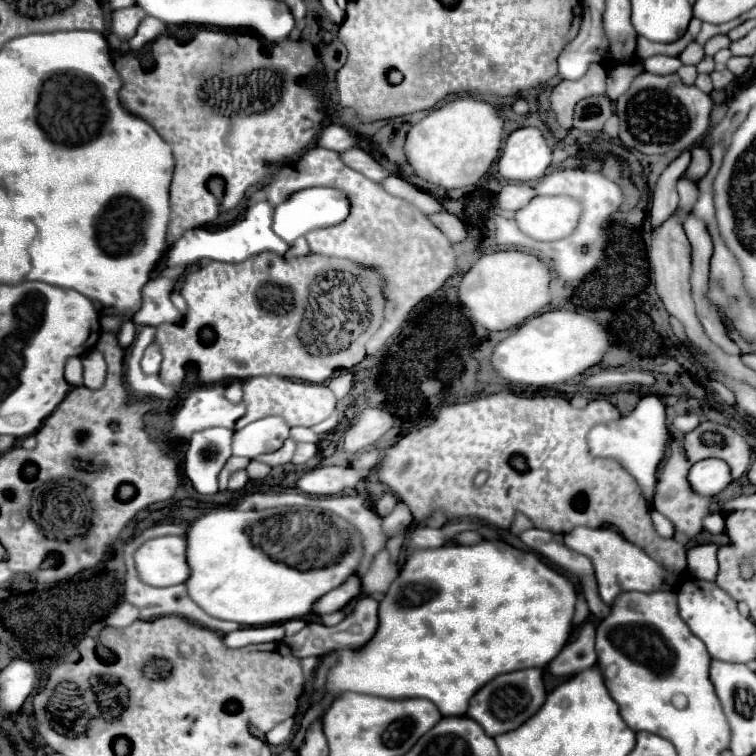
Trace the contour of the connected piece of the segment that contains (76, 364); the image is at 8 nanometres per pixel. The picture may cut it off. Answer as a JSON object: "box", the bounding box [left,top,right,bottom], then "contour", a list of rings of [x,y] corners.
{"box":[65,357,83,387],"contour":[[[71,357],[65,365],[65,381],[71,385],[71,387],[77,387],[77,385],[83,385],[83,367],[81,367],[81,359],[79,357]]]}

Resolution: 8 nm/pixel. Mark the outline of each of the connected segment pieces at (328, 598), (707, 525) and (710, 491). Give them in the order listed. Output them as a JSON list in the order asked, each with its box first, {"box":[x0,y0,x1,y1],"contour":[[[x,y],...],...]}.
[{"box":[313,577,359,615],"contour":[[[349,577],[349,581],[339,585],[339,589],[331,589],[329,593],[325,593],[325,597],[317,599],[313,603],[313,613],[315,615],[325,615],[325,613],[339,611],[341,607],[345,607],[357,595],[359,595],[359,579]]]},{"box":[703,511,725,535],"contour":[[[717,511],[715,513],[709,513],[705,517],[705,521],[703,521],[703,529],[709,531],[711,535],[723,533],[723,529],[725,529],[725,517],[721,513],[717,513]]]},{"box":[687,459,731,497],"contour":[[[721,459],[697,461],[691,465],[687,479],[691,489],[701,497],[715,497],[731,483],[729,467]]]}]

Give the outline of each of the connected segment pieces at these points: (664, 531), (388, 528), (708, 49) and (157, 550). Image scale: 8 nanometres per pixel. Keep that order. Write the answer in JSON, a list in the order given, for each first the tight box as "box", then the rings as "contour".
[{"box":[651,511,673,537],"contour":[[[651,511],[651,519],[653,519],[653,527],[655,527],[657,535],[661,535],[661,537],[673,537],[673,525],[669,523],[667,517],[663,517],[657,511]]]},{"box":[381,501,413,539],"contour":[[[399,501],[397,507],[387,517],[383,517],[383,525],[381,527],[383,527],[385,537],[391,539],[395,535],[403,535],[403,531],[407,531],[411,527],[411,523],[413,523],[413,517],[411,517],[409,509]]]},{"box":[705,35,731,55],"contour":[[[715,35],[715,37],[711,37],[711,39],[705,43],[705,53],[707,53],[707,55],[715,55],[719,49],[727,47],[729,43],[731,43],[731,41],[729,41],[727,35]]]},{"box":[135,537,189,587],"contour":[[[157,537],[135,551],[135,569],[143,583],[153,587],[179,585],[189,577],[185,537]]]}]

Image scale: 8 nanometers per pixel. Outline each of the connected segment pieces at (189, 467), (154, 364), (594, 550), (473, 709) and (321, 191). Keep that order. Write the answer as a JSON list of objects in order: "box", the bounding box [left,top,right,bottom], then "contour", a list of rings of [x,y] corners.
[{"box":[185,427,233,493],"contour":[[[215,427],[197,431],[185,453],[185,475],[199,493],[217,493],[217,475],[231,457],[233,431]]]},{"box":[141,345,161,375],"contour":[[[149,345],[141,359],[141,369],[145,375],[155,375],[155,373],[159,373],[159,365],[161,365],[159,349],[155,345]]]},{"box":[564,527,665,605],"contour":[[[577,527],[564,535],[565,544],[577,553],[583,553],[593,561],[595,577],[599,585],[601,599],[611,605],[613,599],[621,591],[657,591],[663,583],[665,569],[661,569],[659,563],[655,563],[651,557],[647,557],[639,547],[631,545],[629,541],[623,541],[623,537],[610,527]]]},{"box":[467,667,545,737],"contour":[[[539,667],[523,669],[523,671],[513,671],[507,675],[499,675],[493,681],[489,681],[485,687],[481,687],[469,701],[469,711],[467,715],[477,721],[489,737],[507,733],[517,729],[521,723],[525,723],[537,709],[545,703],[545,685],[543,685],[543,671]]]},{"box":[273,187,349,243],"contour":[[[311,187],[311,189],[301,189],[293,195],[289,195],[283,205],[275,207],[273,213],[273,231],[287,243],[293,243],[295,239],[307,235],[313,229],[321,227],[331,227],[341,223],[349,215],[349,201],[339,189],[329,189],[329,187]]]}]

